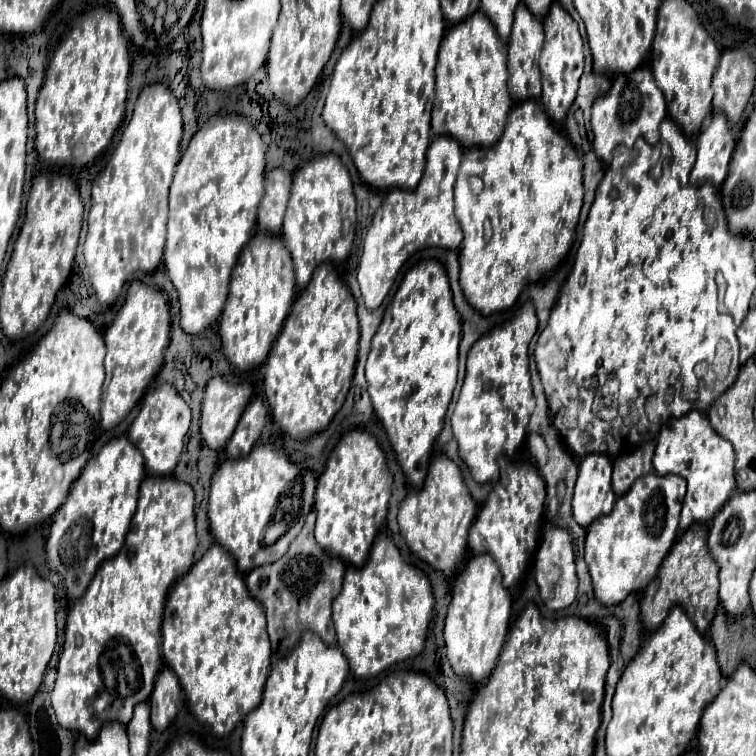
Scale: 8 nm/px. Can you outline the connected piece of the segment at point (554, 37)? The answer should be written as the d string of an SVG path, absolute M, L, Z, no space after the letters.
M554 2L548 16L544 16L544 48L542 48L542 56L540 56L540 70L542 70L542 106L548 114L548 118L552 118L552 122L562 124L574 98L578 92L578 80L582 76L584 70L584 54L582 54L582 36L578 32L578 24L572 20L572 16L558 4Z

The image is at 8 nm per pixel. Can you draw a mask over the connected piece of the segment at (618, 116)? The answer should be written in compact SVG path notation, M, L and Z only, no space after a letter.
M638 68L630 74L620 74L614 78L614 84L608 94L600 96L592 106L592 130L594 130L594 152L604 162L612 162L612 150L618 144L644 138L650 144L656 144L656 134L660 122L666 118L666 102L662 90L656 86L652 72L648 68Z

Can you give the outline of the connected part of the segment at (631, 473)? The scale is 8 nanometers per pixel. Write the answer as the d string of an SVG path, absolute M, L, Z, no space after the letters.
M646 442L644 446L636 448L634 452L622 454L620 458L614 460L612 490L616 496L626 494L638 478L642 478L644 474L650 474L654 470L652 456L654 456L654 442Z

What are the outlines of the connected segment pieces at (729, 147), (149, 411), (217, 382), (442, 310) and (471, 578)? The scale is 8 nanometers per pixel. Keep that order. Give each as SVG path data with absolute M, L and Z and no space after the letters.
M716 112L700 132L696 140L698 158L690 174L690 182L694 186L702 186L710 182L712 186L720 186L728 174L728 164L734 152L736 140L730 134L728 120L724 114Z
M160 384L152 392L148 392L142 400L140 412L134 418L128 438L138 446L138 450L144 456L146 470L150 474L158 476L172 476L180 454L184 450L184 438L190 428L190 406L184 402L184 398L178 394L178 390L172 384Z
M216 376L208 382L200 418L200 434L204 446L218 452L224 450L250 398L250 384L228 384L222 376Z
M436 260L417 263L402 280L384 320L372 338L372 348L366 362L368 394L378 420L382 422L388 440L398 456L398 464L406 476L406 482L420 490L424 486L424 474L432 458L434 442L444 426L444 416L452 400L458 374L458 344L460 344L460 316L452 302L452 290L444 266Z
M476 554L468 558L462 574L454 580L452 602L446 614L444 640L452 670L472 684L484 684L496 668L500 650L506 642L510 628L512 598L502 586L500 570L492 556Z

